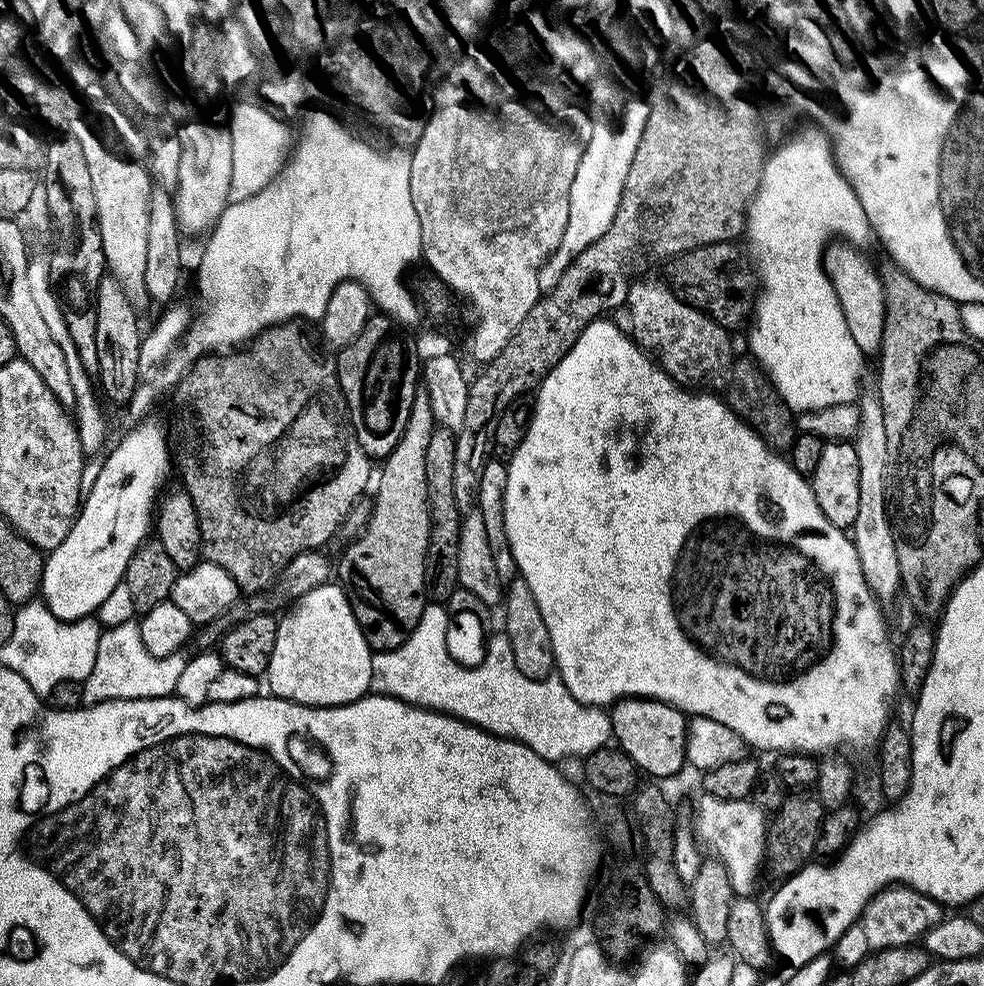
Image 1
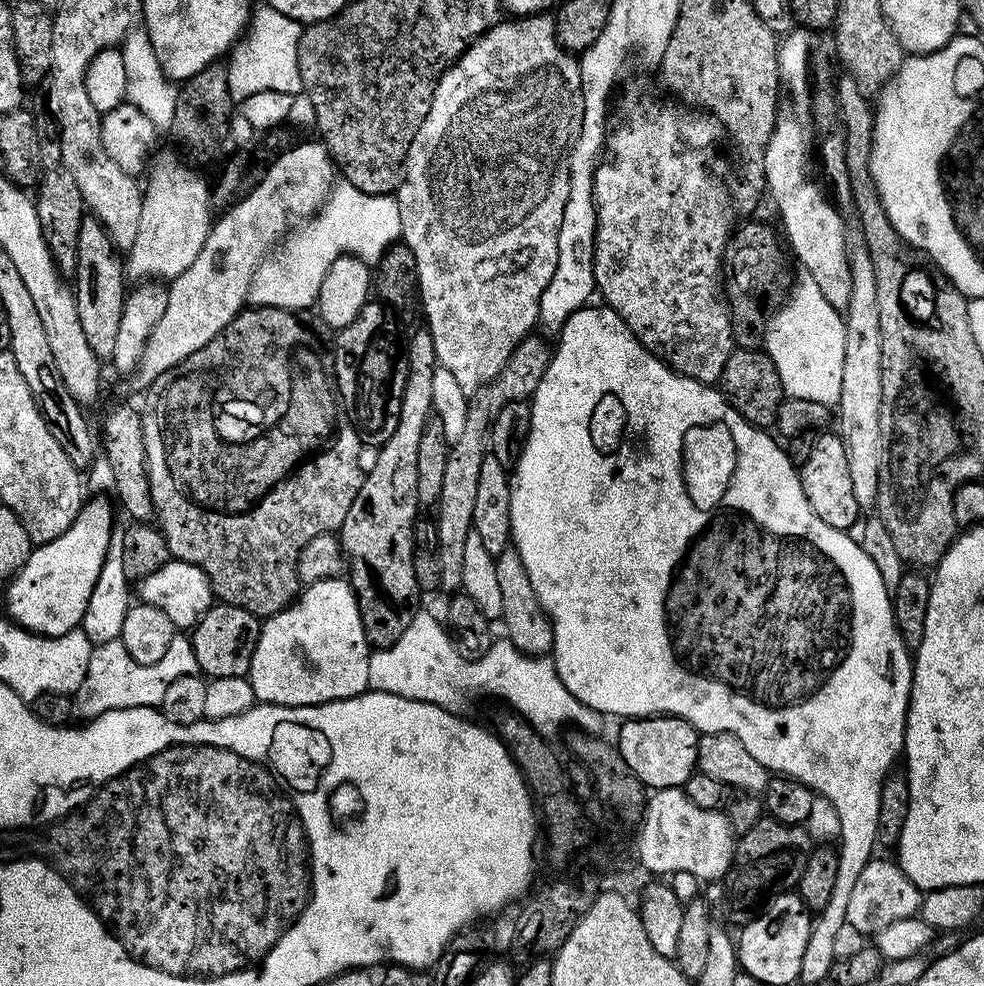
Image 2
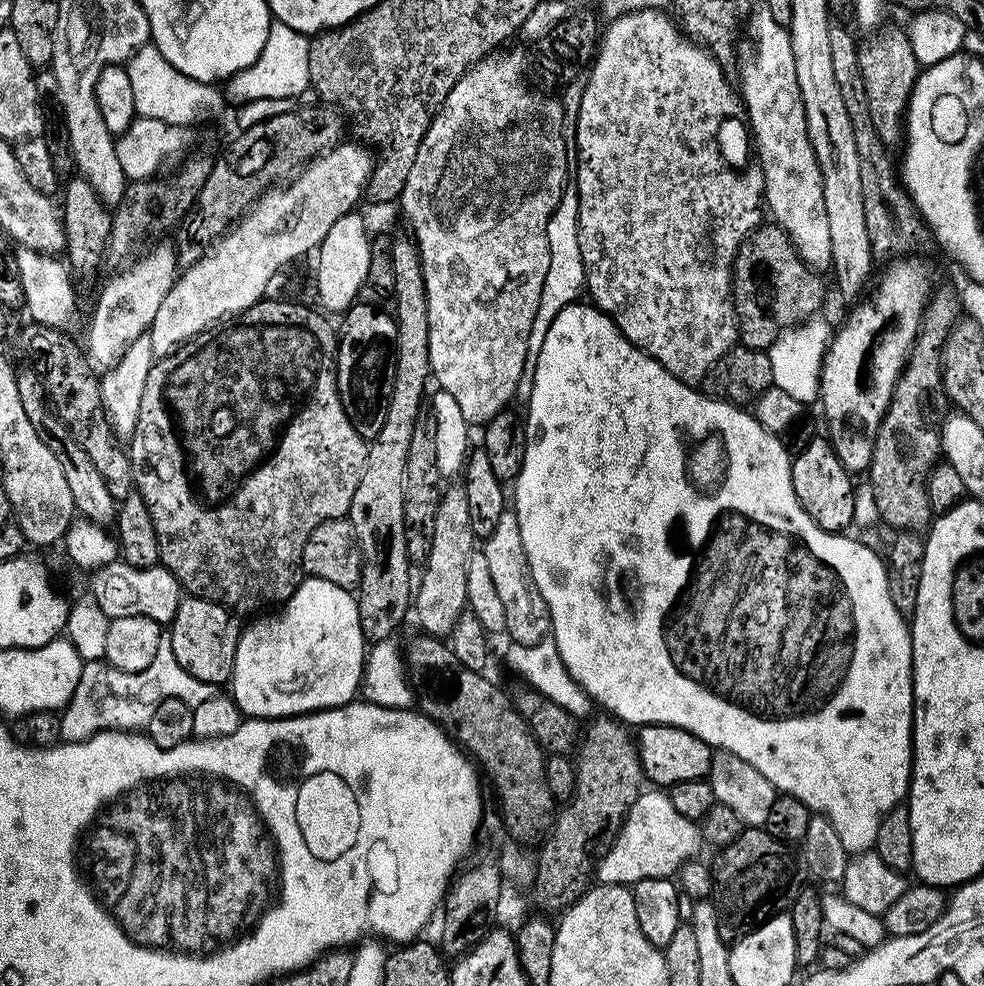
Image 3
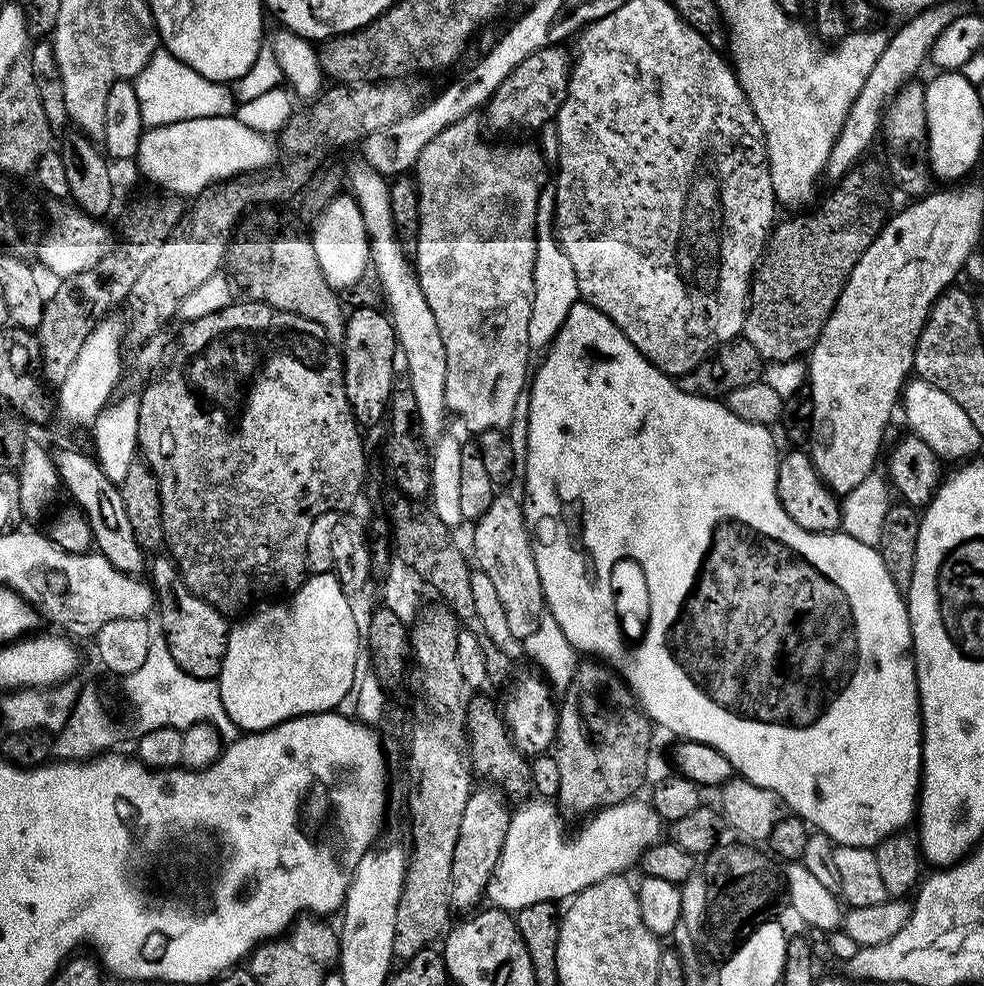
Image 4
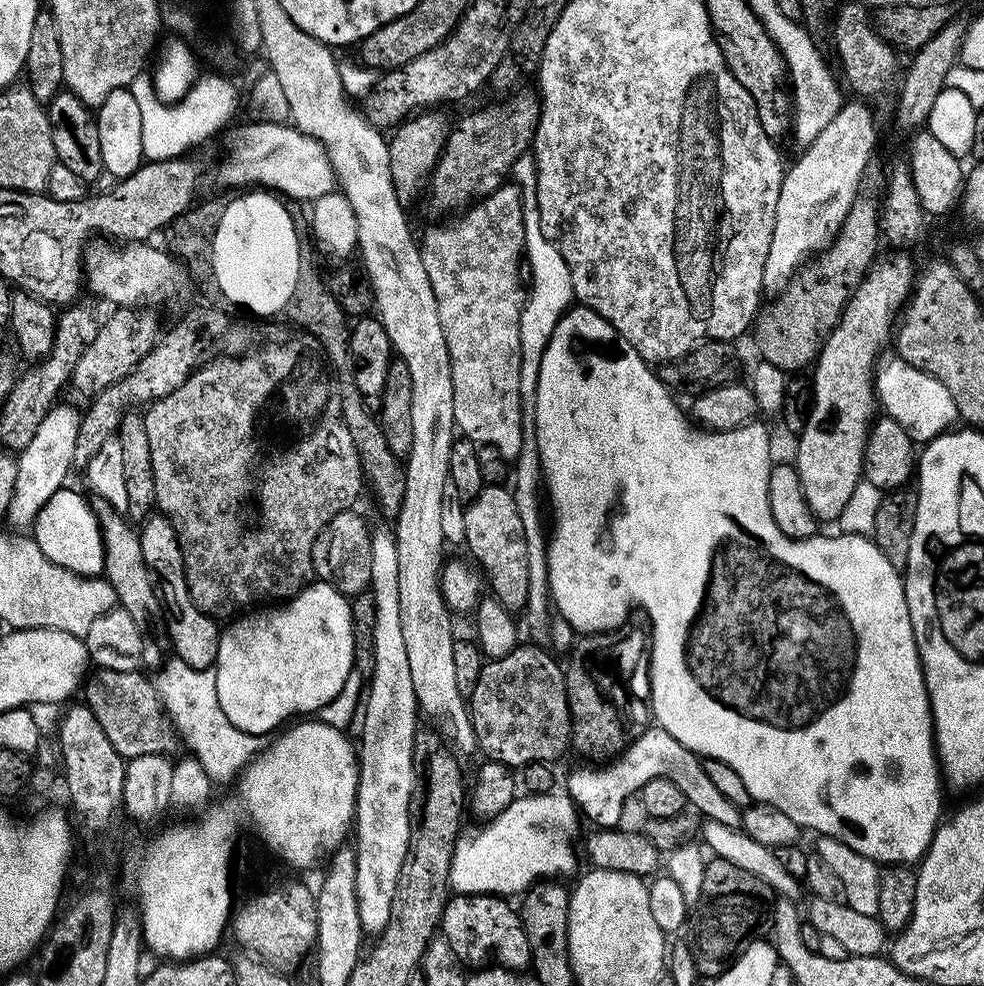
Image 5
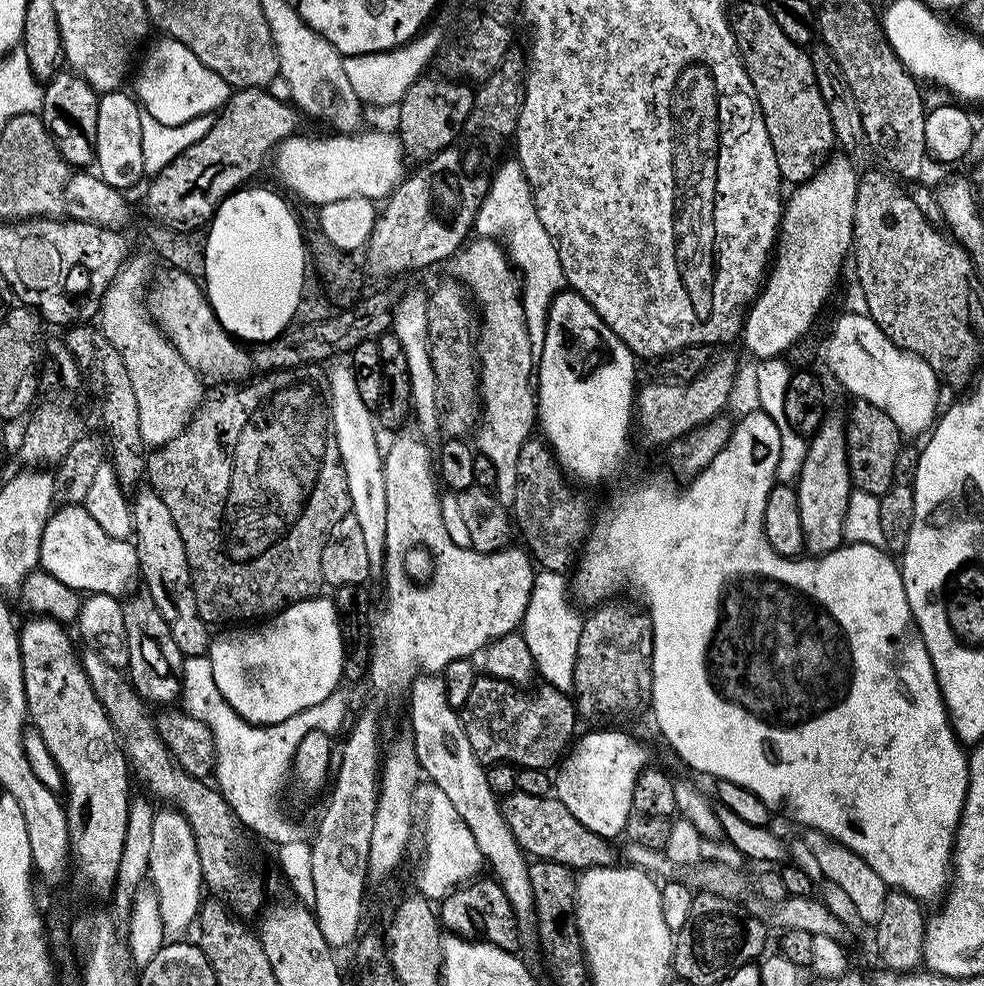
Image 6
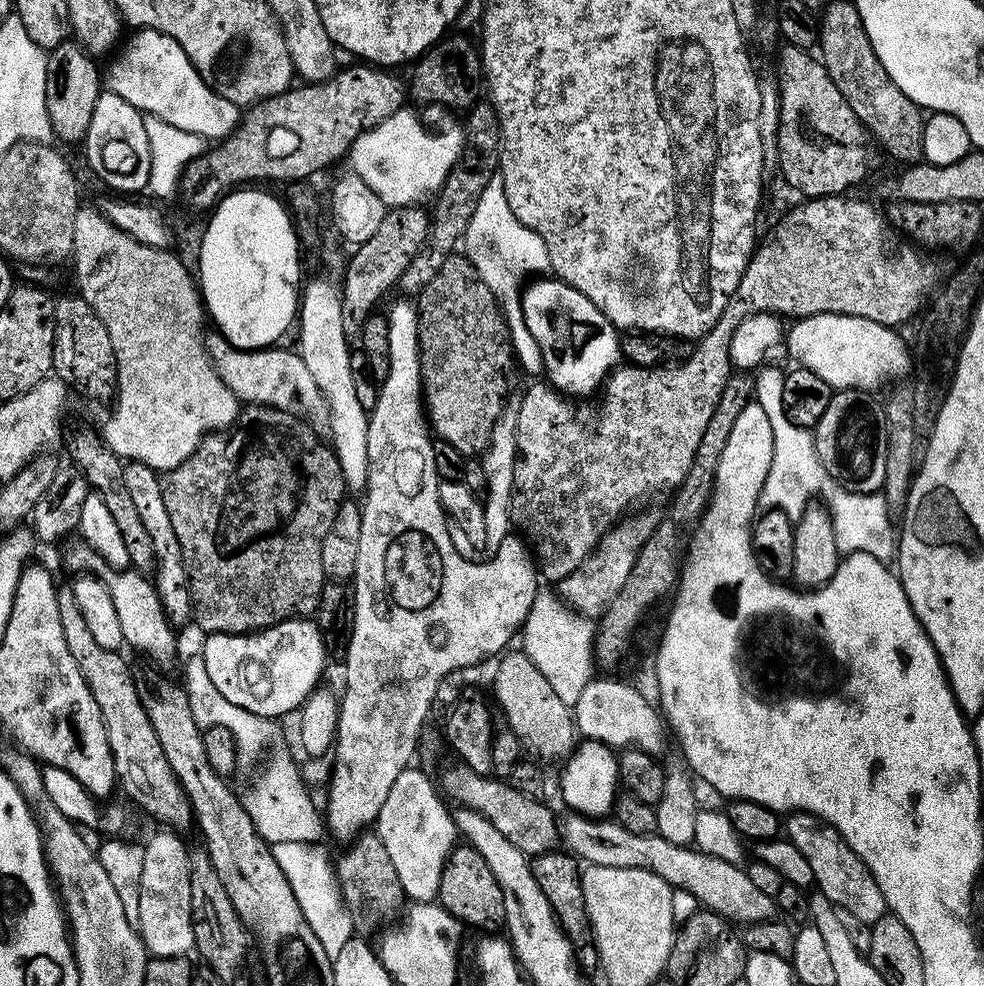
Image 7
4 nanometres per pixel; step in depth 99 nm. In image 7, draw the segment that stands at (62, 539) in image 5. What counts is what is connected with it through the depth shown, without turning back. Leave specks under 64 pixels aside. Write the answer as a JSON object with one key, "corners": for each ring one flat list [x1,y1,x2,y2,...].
{"corners":[[77,542,64,560,76,574,95,574,101,577,114,598,114,610,118,610,118,622,122,625,125,645,145,652,152,660,168,660,176,652,176,636,173,625,168,623,162,602,156,594,156,585,147,575,135,570,110,570,108,564,94,549,84,542]]}

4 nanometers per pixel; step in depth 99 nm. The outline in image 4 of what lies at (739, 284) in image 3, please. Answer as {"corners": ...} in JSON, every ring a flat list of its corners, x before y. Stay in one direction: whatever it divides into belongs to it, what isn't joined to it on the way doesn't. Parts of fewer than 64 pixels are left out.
{"corners":[[868,168,858,171,848,172,835,185,837,188,825,198,824,205,817,210,816,216,781,219,773,227,767,249,752,273,752,289,748,291,748,313,742,333,743,339,748,340,750,346,754,346,754,350,758,350,766,362,795,360,812,351,818,334,822,334,822,326,826,326,826,318,830,318,850,278,850,270,854,270,858,258,866,254,866,246,874,242,884,227,886,211,884,212,884,192,880,189,880,180]]}

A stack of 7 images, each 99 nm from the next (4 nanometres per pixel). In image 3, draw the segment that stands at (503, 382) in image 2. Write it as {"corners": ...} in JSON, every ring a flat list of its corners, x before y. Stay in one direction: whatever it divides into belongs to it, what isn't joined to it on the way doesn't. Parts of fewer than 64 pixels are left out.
{"corners":[[463,486,445,487,440,493,438,515,434,518,434,538,428,559,423,561,424,573,418,576,414,588,414,620,421,624,427,635,439,638,451,637,454,622,466,611,466,573,470,558,478,550,478,537,470,530,470,505,466,503]]}

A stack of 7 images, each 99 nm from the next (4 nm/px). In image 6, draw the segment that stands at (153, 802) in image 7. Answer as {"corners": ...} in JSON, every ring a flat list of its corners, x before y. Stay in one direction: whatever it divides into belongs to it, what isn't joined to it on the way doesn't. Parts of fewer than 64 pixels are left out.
{"corners":[[88,650,82,656,84,673,88,675,94,694,102,702,110,722,122,737,122,747,131,771,148,784,148,788,164,800,165,805,175,806,190,822,192,833,198,846,198,854,202,862,202,874,205,887,215,895,224,898,228,907,241,919,255,917,264,906,262,888,264,882,261,876,250,866,244,849,246,829,232,812,223,794,211,783,195,780,186,770,182,770,170,750,162,742,156,730,153,717,148,717,149,707,136,693,136,687,121,669,110,666,102,654]]}

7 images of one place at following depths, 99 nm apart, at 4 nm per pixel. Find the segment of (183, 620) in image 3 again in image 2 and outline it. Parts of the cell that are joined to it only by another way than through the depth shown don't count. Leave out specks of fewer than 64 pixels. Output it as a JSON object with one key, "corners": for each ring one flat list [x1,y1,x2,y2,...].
{"corners":[[213,603,196,621,190,632,192,650,196,655,199,671,208,678,247,677,252,655,260,637,260,625,261,621,257,616,238,606]]}

